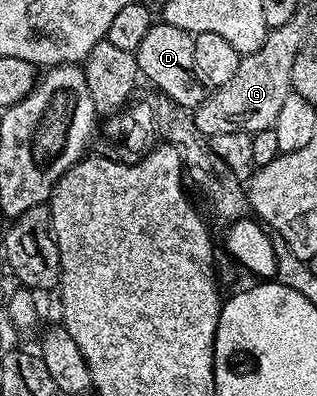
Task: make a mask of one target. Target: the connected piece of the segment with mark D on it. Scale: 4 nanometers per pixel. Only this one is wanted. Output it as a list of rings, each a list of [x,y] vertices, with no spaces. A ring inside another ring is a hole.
[[[164,21],[154,22],[136,49],[137,69],[149,83],[158,87],[164,98],[181,107],[196,109],[207,98],[207,88],[195,77],[195,45],[193,35]]]

